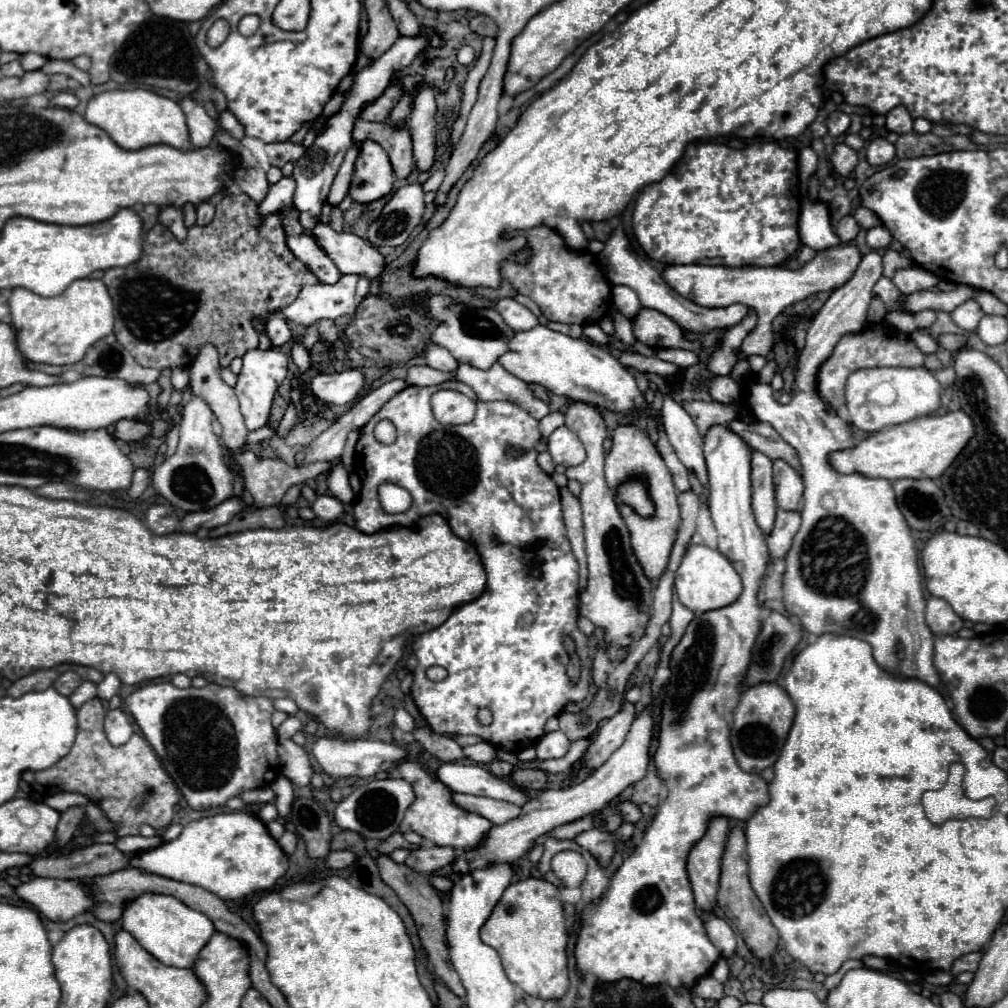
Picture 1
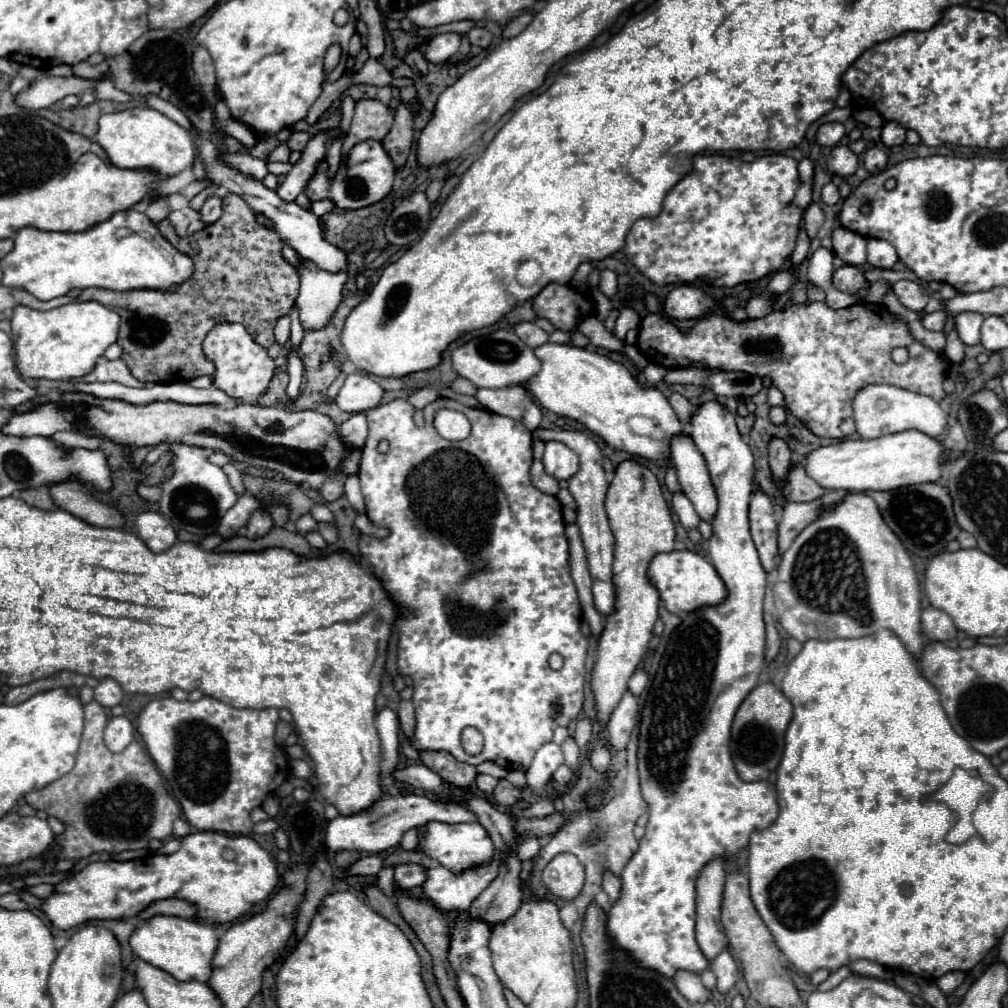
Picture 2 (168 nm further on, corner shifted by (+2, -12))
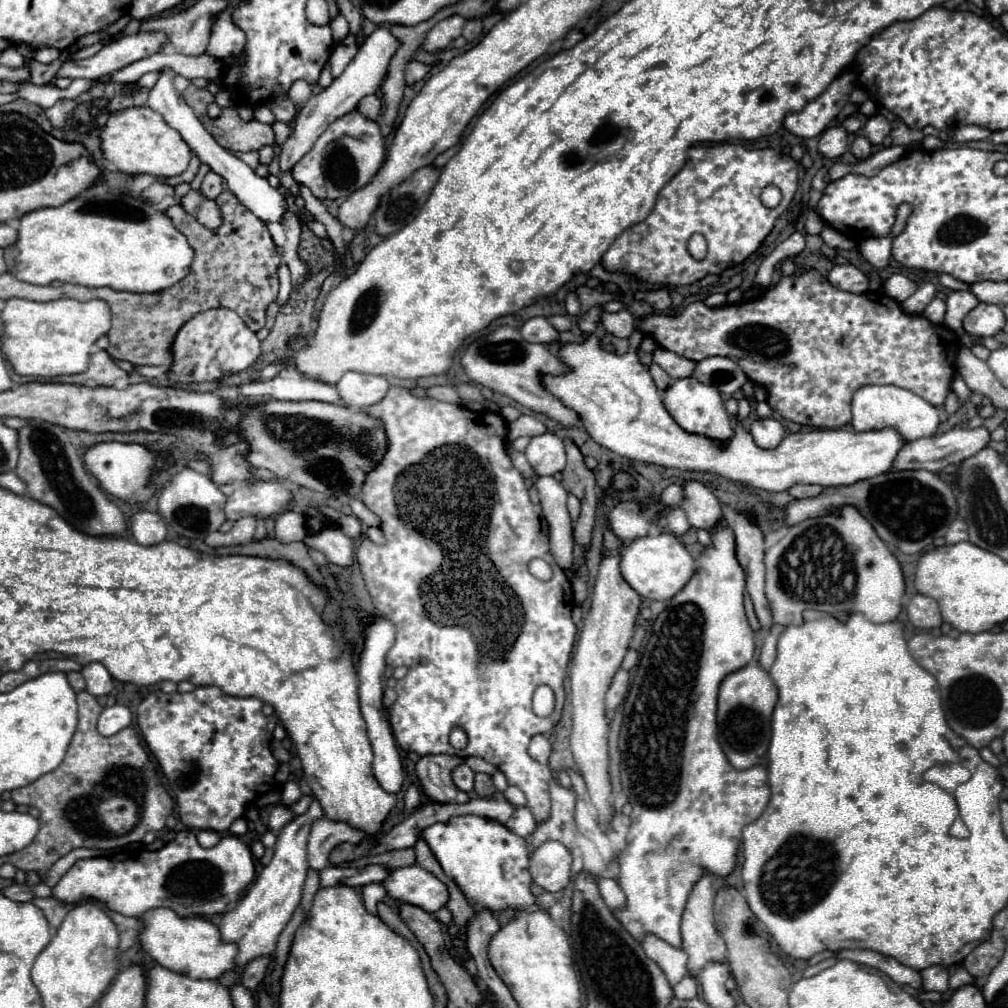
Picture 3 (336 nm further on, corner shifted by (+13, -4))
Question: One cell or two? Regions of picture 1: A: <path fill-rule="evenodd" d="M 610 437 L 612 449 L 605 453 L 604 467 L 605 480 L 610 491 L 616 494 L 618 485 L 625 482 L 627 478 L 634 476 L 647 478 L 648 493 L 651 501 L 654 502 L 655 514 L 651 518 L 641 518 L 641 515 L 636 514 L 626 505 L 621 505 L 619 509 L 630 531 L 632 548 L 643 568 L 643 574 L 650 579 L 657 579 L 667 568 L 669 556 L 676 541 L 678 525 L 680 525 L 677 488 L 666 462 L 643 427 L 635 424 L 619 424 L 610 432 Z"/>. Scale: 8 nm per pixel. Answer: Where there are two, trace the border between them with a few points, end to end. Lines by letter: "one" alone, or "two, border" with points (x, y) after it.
A: one

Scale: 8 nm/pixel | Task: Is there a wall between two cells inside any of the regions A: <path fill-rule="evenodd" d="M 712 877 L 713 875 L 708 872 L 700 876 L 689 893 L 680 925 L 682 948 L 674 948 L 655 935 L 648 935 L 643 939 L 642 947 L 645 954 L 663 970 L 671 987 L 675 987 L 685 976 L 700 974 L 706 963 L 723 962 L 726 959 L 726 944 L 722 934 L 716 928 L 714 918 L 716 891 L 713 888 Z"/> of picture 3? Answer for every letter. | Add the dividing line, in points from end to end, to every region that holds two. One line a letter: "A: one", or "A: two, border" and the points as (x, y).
A: two, border (682, 948), (687, 957), (686, 966), (688, 974)

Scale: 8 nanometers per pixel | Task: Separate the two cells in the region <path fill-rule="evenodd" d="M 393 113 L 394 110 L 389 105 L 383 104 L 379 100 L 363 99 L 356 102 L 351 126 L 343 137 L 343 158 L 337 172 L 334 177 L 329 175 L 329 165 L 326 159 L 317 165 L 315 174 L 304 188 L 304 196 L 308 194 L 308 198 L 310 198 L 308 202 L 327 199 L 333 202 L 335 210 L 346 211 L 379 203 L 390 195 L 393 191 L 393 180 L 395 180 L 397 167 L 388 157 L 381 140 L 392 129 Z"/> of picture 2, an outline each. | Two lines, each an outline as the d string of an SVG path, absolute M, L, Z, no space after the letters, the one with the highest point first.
M363 99L355 104L355 112L349 130L343 137L343 158L349 150L363 140L381 141L392 129L394 110L379 100Z
M377 139L363 140L358 142L349 150L347 156L341 159L339 167L334 177L329 175L329 165L326 159L323 159L315 174L312 175L306 188L304 196L308 194L308 202L330 200L333 202L335 210L357 210L381 202L382 199L389 196L393 191L393 180L397 167L388 157L382 142Z

